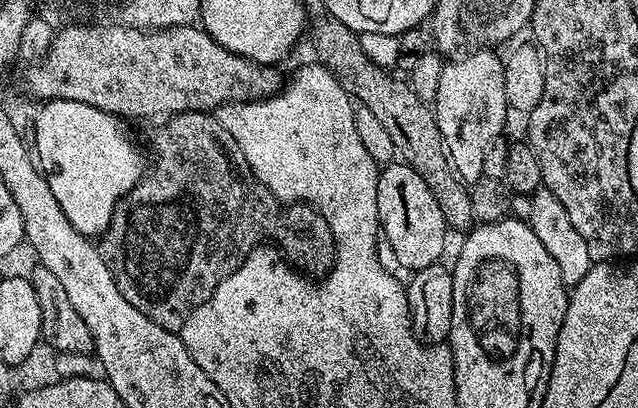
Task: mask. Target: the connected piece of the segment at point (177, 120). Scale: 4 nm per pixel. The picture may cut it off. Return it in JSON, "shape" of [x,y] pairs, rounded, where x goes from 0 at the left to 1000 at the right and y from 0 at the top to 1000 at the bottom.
{"shape":[[[282,272],[270,279],[263,292],[268,294],[243,331],[243,402],[238,409],[235,402],[234,417],[224,436],[180,505],[177,532],[152,596],[155,618],[161,623],[165,650],[171,650],[171,669],[177,669],[177,689],[183,699],[183,708],[190,708],[190,728],[196,728],[196,738],[202,738],[202,748],[208,748],[208,757],[227,767],[227,777],[234,777],[234,787],[246,787],[246,797],[252,797],[259,806],[276,816],[285,814],[293,779],[310,752],[331,735],[340,699],[346,699],[346,689],[353,689],[353,679],[359,679],[359,669],[365,669],[375,657],[387,623],[400,613],[403,600],[414,591],[431,591],[425,586],[437,586],[436,603],[440,608],[442,623],[458,647],[476,645],[478,652],[489,654],[497,669],[495,676],[500,679],[511,674],[519,662],[519,647],[525,640],[525,583],[509,532],[503,532],[498,517],[487,510],[483,498],[467,493],[445,512],[439,490],[433,488],[431,478],[393,426],[393,407],[387,402],[384,385],[376,375],[371,346],[365,346],[365,336],[359,326],[353,326],[353,316],[335,279],[323,272]]]}

